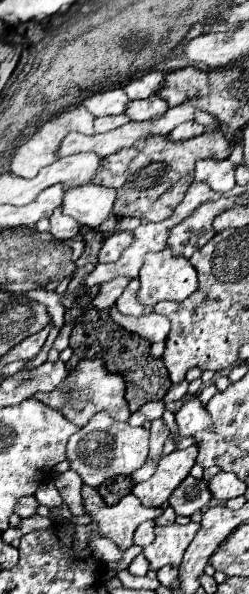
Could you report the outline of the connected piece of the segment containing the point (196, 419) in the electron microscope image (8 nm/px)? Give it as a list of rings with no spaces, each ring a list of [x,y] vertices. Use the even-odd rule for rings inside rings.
[[[185,394],[183,406],[175,412],[175,422],[179,426],[181,436],[193,436],[199,430],[207,430],[211,426],[209,412],[203,408],[197,394]]]

